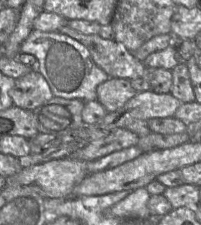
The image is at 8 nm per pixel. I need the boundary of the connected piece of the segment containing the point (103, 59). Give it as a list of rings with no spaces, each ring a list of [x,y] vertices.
[[[63,26],[59,32],[88,48],[94,62],[111,78],[136,79],[146,77],[146,66],[123,44],[116,40],[104,39],[98,34],[83,34]]]

